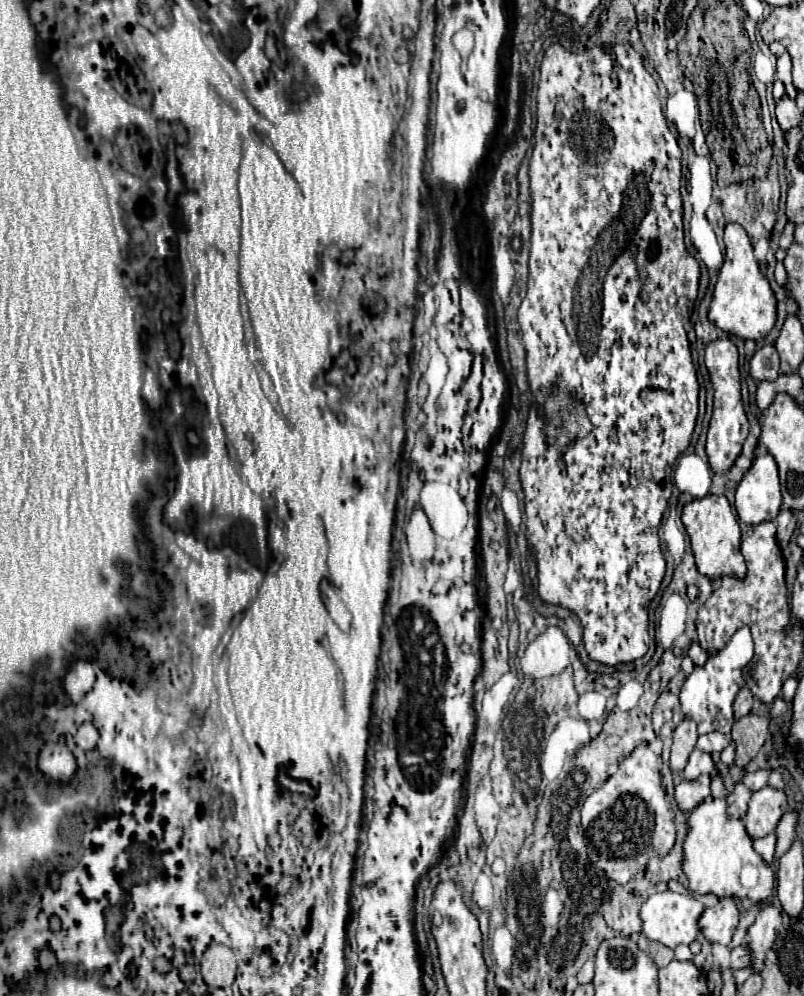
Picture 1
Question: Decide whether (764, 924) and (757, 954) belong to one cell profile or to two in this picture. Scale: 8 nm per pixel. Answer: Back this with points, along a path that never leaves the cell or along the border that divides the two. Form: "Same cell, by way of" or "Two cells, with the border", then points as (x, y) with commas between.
Same cell, by way of (759, 939)

